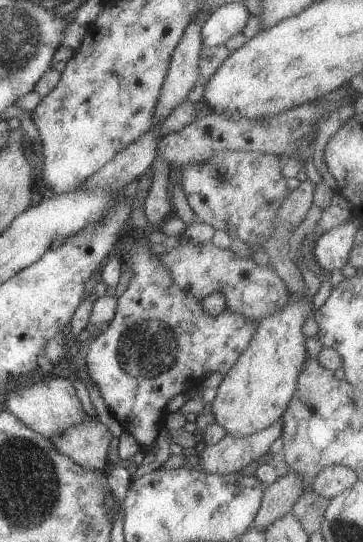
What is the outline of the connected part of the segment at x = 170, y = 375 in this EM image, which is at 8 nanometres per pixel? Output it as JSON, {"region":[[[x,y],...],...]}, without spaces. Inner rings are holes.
{"region":[[[148,173],[139,178],[136,203],[130,213],[134,226],[143,231],[140,247],[129,257],[132,276],[124,294],[117,298],[115,319],[109,323],[108,329],[90,342],[87,354],[87,369],[93,384],[100,390],[106,407],[113,413],[124,432],[136,438],[142,449],[155,445],[158,432],[163,428],[167,415],[166,404],[179,393],[187,394],[196,389],[206,377],[212,373],[220,373],[224,377],[238,358],[248,349],[252,341],[257,323],[246,316],[232,310],[224,310],[216,317],[208,315],[202,308],[202,301],[186,293],[176,285],[169,269],[161,263],[159,257],[150,249],[150,232],[144,200],[151,187],[152,176]]]}

